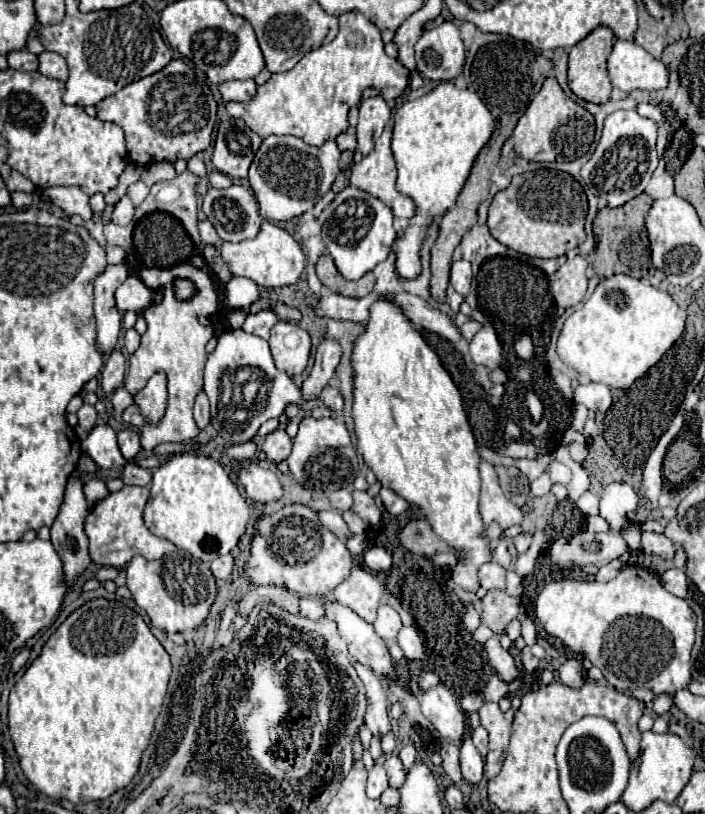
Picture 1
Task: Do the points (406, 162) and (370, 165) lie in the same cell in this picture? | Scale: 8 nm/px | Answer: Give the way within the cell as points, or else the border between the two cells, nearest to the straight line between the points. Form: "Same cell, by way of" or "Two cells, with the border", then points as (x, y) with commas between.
Two cells, with the border (392, 122), (391, 148), (393, 149), (398, 170), (396, 187), (399, 192), (413, 198), (417, 205), (417, 213), (410, 219)

